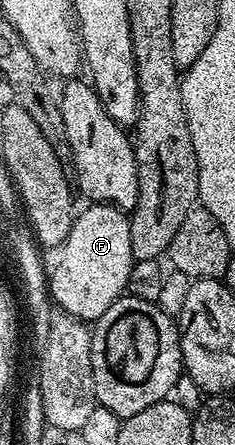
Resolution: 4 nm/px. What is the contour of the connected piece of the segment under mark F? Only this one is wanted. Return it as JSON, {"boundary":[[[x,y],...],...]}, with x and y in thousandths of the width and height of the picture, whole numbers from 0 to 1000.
{"boundary":[[[383,458],[349,483],[319,488],[298,501],[298,526],[255,555],[264,573],[247,580],[247,600],[230,607],[230,625],[209,627],[204,652],[226,676],[264,685],[260,694],[315,715],[409,719],[481,679],[523,667],[536,631],[553,618],[562,582],[553,578],[553,494],[523,474],[464,458]]]}

